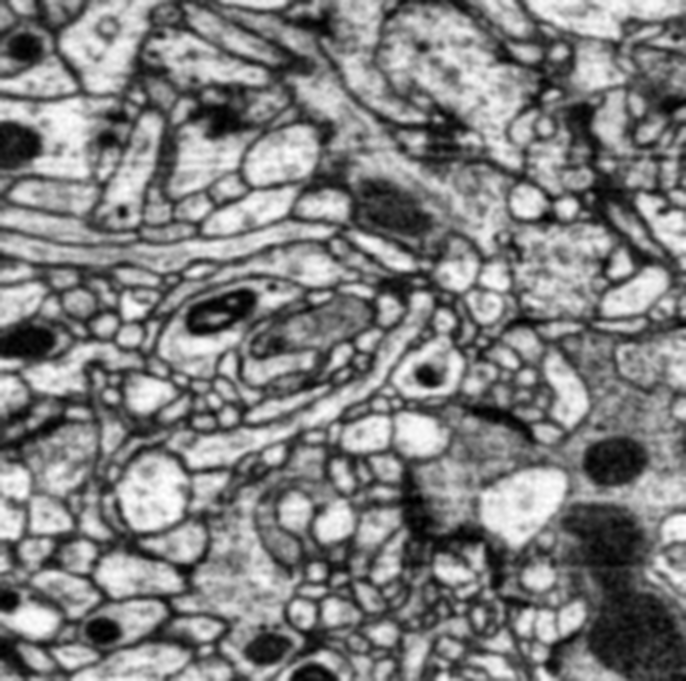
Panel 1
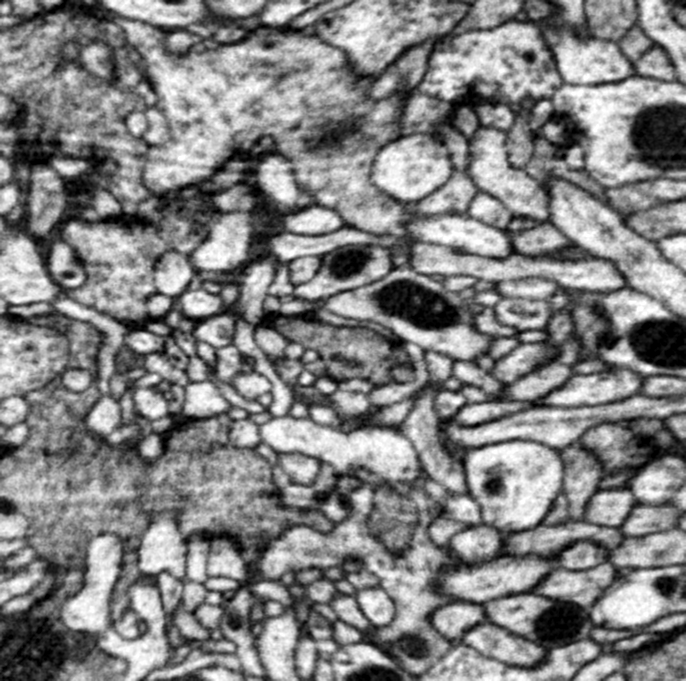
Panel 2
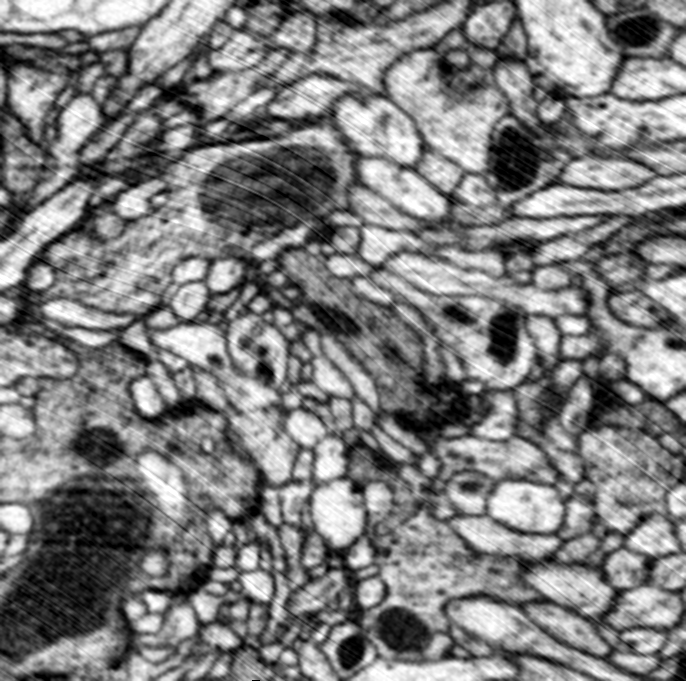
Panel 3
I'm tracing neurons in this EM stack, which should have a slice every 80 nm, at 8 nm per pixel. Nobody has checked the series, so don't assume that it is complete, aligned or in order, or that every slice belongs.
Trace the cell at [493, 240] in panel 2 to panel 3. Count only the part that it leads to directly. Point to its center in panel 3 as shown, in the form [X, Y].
[405, 189]

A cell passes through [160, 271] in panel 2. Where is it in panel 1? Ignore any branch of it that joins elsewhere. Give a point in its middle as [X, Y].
[496, 276]

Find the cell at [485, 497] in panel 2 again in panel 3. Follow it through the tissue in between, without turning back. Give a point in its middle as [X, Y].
[523, 506]

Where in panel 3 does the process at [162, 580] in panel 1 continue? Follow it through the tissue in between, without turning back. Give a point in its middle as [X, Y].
[581, 590]

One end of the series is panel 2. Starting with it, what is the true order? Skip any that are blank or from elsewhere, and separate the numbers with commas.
2, 1, 3

